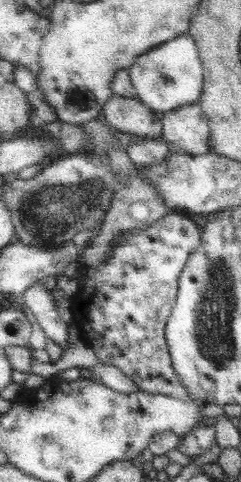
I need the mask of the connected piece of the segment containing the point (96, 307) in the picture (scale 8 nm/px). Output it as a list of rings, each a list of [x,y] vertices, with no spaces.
[[[172,211],[159,217],[148,227],[131,229],[129,233],[131,234],[123,240],[116,242],[116,236],[112,239],[113,244],[110,245],[107,258],[98,265],[81,266],[77,277],[81,279],[81,288],[74,297],[69,298],[72,322],[79,329],[84,343],[89,343],[94,349],[99,361],[121,369],[138,389],[151,394],[169,395],[180,401],[193,401],[204,407],[205,401],[194,398],[176,374],[165,336],[166,323],[176,301],[178,279],[189,255],[200,245],[200,229],[188,213]]]

